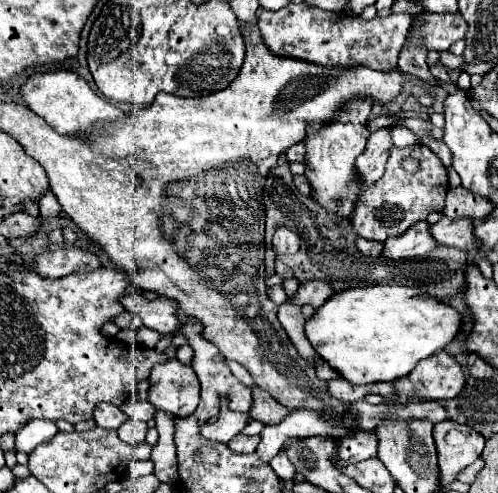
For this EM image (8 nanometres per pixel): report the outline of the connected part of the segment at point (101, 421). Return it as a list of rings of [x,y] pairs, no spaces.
[[[97,404],[95,408],[95,414],[93,414],[93,420],[97,422],[97,426],[101,428],[111,428],[111,430],[117,430],[125,420],[125,412],[113,404]]]

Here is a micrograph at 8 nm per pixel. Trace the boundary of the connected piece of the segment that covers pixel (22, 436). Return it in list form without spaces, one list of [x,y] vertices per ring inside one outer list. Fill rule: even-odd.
[[[33,420],[33,422],[27,422],[15,434],[15,450],[29,454],[39,444],[49,442],[55,434],[57,434],[57,426],[51,420]]]

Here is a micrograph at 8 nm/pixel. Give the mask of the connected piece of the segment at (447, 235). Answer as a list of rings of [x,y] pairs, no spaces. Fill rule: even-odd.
[[[447,216],[431,224],[431,236],[441,246],[455,246],[467,252],[473,252],[479,244],[479,240],[473,236],[473,224],[469,220],[451,220]]]

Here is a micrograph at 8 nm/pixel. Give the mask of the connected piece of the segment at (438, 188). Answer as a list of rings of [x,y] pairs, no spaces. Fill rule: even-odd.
[[[413,144],[407,148],[393,146],[389,150],[389,162],[383,178],[359,196],[355,204],[355,212],[351,216],[351,228],[357,232],[357,236],[363,236],[367,240],[377,240],[377,242],[387,240],[387,236],[399,236],[415,222],[425,220],[429,212],[443,210],[445,192],[447,192],[447,170],[437,158],[437,154],[433,154],[423,144]],[[405,156],[413,156],[419,160],[421,164],[419,172],[409,174],[401,168],[401,160]]]

